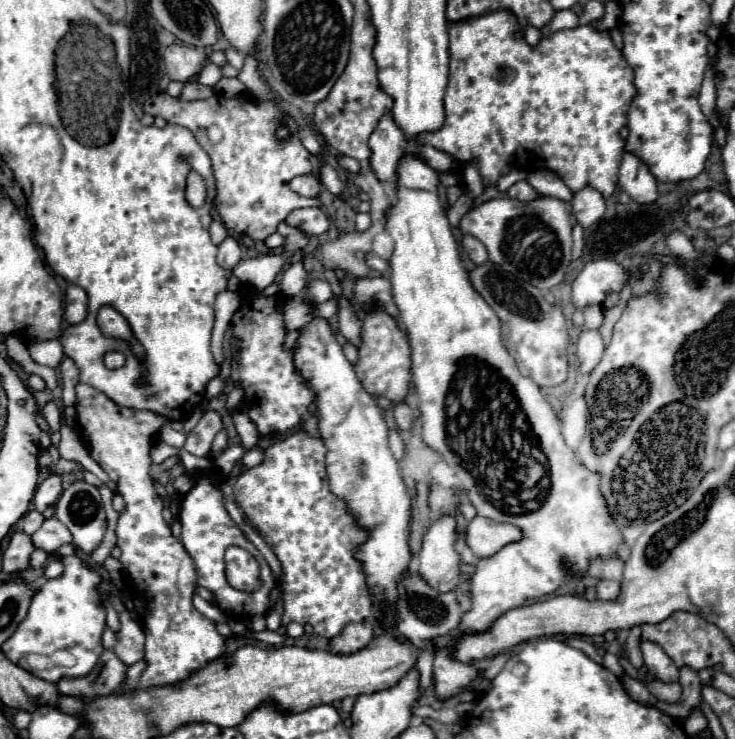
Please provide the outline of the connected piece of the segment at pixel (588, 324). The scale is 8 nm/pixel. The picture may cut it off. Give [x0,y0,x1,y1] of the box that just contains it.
[582,304,604,330]

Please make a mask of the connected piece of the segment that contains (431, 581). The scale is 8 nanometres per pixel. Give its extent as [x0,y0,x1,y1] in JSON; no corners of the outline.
[418,516,460,592]

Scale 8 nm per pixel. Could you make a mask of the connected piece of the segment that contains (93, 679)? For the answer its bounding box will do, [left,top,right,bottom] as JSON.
[58,650,128,700]

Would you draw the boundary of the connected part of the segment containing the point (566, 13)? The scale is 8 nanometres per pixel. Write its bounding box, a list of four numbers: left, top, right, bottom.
[550,10,578,30]

